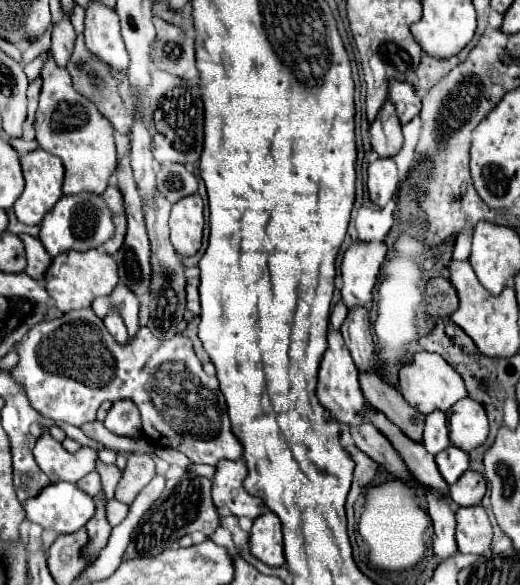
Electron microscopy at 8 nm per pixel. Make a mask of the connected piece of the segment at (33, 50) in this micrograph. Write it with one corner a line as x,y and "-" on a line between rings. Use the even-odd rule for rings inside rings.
51,25
50,28
41,37
37,38
34,42
29,44
27,50
23,53
23,59
21,61
23,66
26,66
41,53
50,49
52,29
53,25

